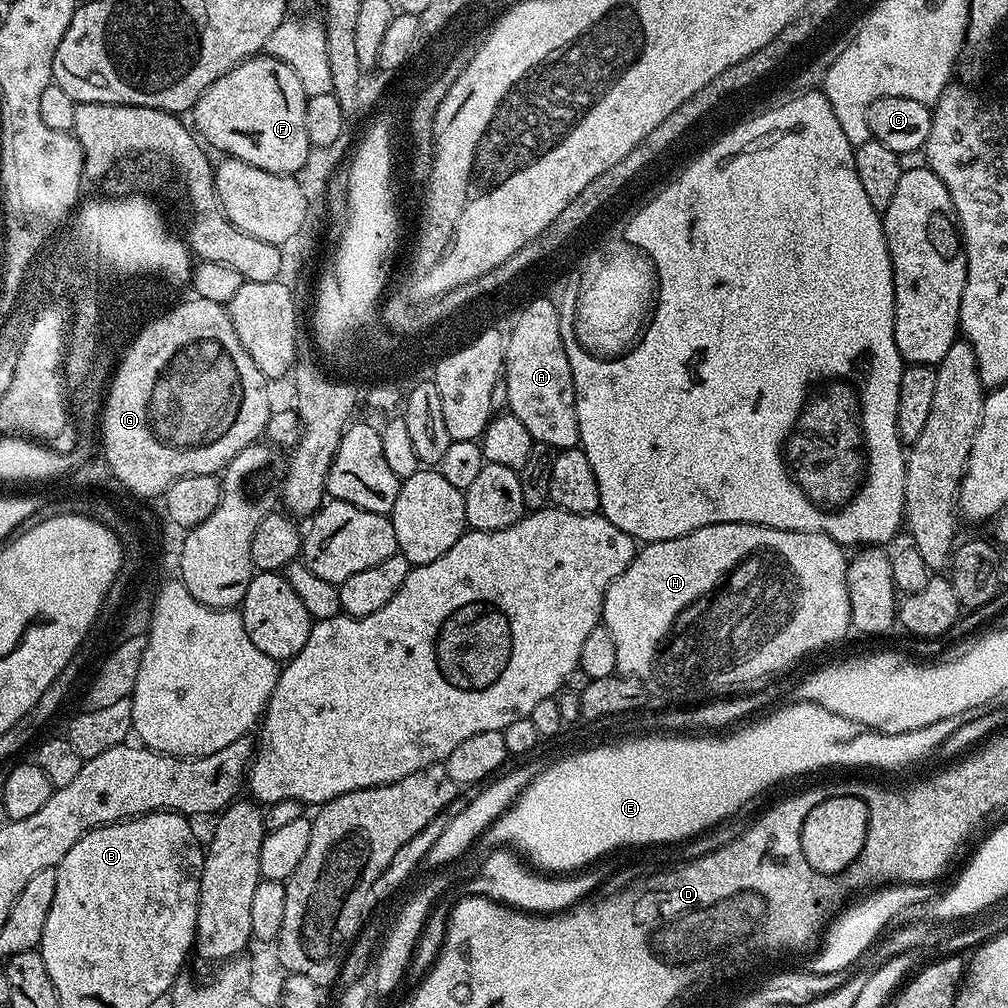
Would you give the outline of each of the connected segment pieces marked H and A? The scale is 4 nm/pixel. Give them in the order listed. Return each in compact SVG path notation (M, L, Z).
M711 524L673 540L644 544L626 566L626 570L622 570L622 574L618 574L616 580L612 580L604 590L602 624L610 630L616 665L625 668L629 674L636 673L648 677L648 680L657 680L657 683L664 684L665 687L673 687L675 691L685 693L724 691L734 688L735 684L751 683L751 680L757 680L759 676L767 675L767 672L775 671L776 668L791 669L803 656L849 635L850 598L846 586L849 557L844 556L844 552L841 544L826 534L778 530L761 524Z
M538 303L524 312L519 327L514 331L512 337L511 360L509 360L509 371L502 377L502 384L508 387L508 408L511 415L517 416L530 430L533 441L537 444L548 444L557 450L575 448L580 442L580 431L578 430L578 418L576 417L576 381L568 355L562 342L562 334L556 336L556 316L549 303Z

